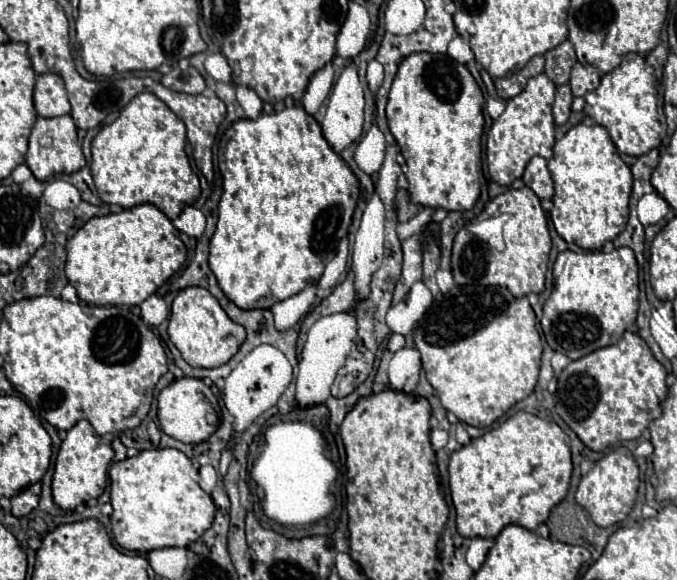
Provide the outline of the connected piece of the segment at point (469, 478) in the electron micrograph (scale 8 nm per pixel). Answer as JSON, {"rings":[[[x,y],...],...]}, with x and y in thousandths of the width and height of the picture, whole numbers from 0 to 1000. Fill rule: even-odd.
{"rings":[[[781,710],[752,717],[734,738],[716,745],[666,783],[663,841],[675,879],[675,917],[687,928],[731,928],[749,903],[767,903],[778,914],[790,914],[808,897],[814,876],[835,859],[843,814],[846,800],[839,753],[820,728],[802,724]]]}

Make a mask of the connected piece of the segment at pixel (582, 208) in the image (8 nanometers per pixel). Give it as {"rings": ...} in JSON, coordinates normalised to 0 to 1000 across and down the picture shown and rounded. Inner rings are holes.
{"rings":[[[885,214],[846,217],[829,241],[820,245],[820,272],[811,276],[811,297],[820,314],[814,379],[823,403],[835,417],[846,417],[861,431],[885,431],[897,414],[908,414],[929,369],[929,334],[935,303],[923,283],[908,248],[903,245],[897,224]]]}

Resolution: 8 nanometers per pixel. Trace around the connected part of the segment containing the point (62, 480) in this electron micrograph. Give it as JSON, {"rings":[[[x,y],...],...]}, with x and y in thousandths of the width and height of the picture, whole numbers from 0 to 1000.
{"rings":[[[117,724],[90,762],[81,817],[78,817],[78,862],[93,879],[111,879],[117,869],[126,869],[134,859],[146,859],[158,838],[158,807],[167,793],[167,772],[149,759],[129,724]]]}

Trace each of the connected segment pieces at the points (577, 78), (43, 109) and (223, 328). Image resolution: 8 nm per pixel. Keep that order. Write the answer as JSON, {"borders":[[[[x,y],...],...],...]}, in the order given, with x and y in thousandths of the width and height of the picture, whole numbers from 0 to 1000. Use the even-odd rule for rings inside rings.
{"borders":[[[[852,107],[843,121],[840,148],[846,155],[846,166],[864,166],[864,159],[873,159],[885,148],[885,138],[888,138],[888,128],[879,114]]],[[[66,124],[55,131],[49,176],[52,176],[55,197],[66,203],[93,200],[93,197],[102,197],[105,190],[93,134],[78,124]]],[[[279,493],[270,497],[256,524],[253,524],[253,545],[250,545],[250,583],[258,593],[258,600],[267,607],[270,621],[279,631],[297,631],[297,634],[321,634],[332,628],[341,614],[350,610],[353,597],[362,590],[362,566],[350,555],[344,555],[332,534],[326,534],[326,524],[309,500]]]]}

